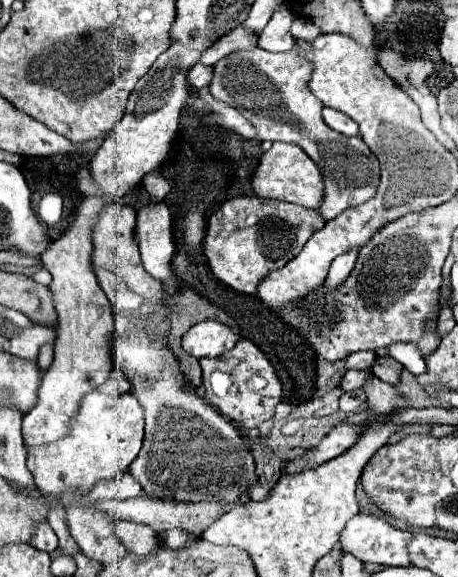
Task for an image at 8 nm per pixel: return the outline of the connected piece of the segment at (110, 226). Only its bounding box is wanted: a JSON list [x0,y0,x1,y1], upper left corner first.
[92,202,162,304]

